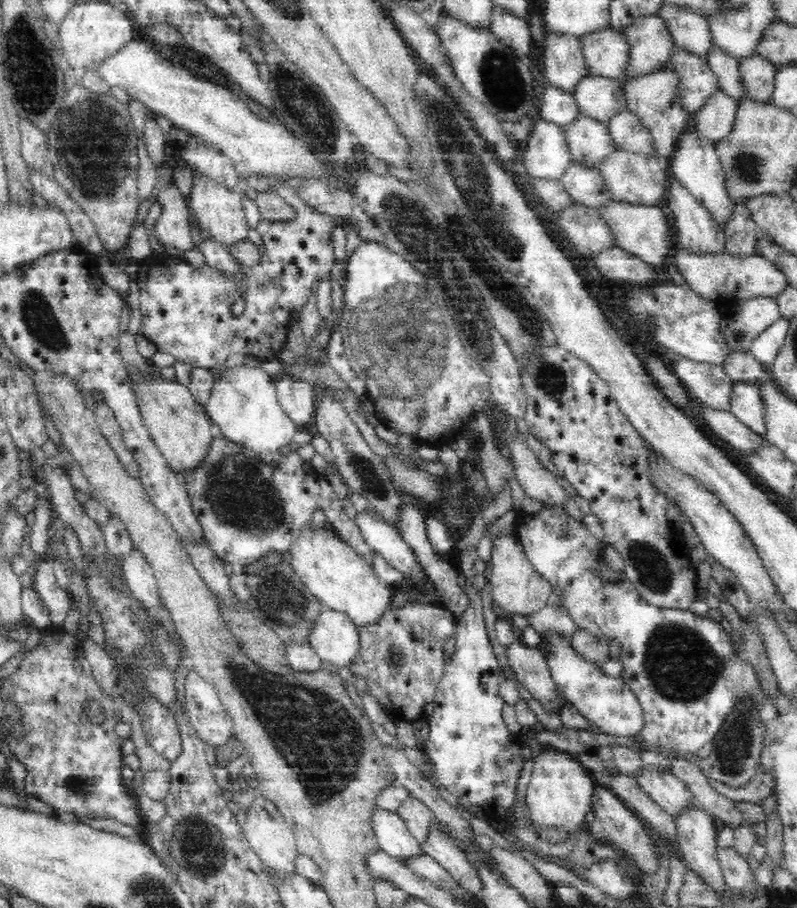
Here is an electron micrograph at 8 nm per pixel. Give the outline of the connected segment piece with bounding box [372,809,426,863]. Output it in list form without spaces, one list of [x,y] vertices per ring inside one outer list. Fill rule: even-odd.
[[[375,809],[372,820],[379,848],[394,858],[406,863],[414,862],[420,856],[426,856],[421,842],[410,834],[404,819],[398,813]]]

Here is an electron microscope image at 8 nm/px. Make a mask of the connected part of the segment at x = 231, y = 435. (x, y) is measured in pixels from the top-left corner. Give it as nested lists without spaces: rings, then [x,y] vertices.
[[[221,368],[213,396],[204,405],[215,433],[226,442],[258,456],[267,457],[289,448],[292,436],[299,429],[280,408],[274,396],[273,380],[262,368]]]

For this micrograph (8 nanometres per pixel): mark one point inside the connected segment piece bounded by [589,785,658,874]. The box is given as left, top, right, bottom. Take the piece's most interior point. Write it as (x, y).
(610, 820)

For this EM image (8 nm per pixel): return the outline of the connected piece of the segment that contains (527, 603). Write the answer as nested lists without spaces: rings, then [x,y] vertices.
[[[510,533],[508,536],[498,536],[494,540],[494,547],[488,560],[492,563],[491,594],[493,601],[500,608],[504,608],[510,614],[522,614],[522,616],[528,617],[546,606],[551,588],[546,580],[542,578],[542,575],[538,574],[538,571],[528,562],[521,551],[521,546]]]

